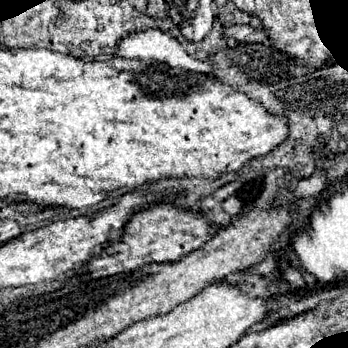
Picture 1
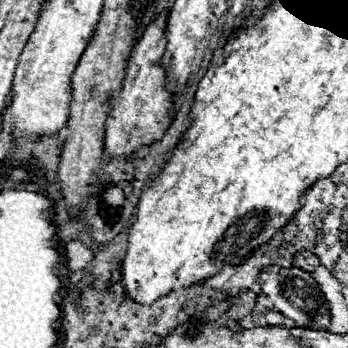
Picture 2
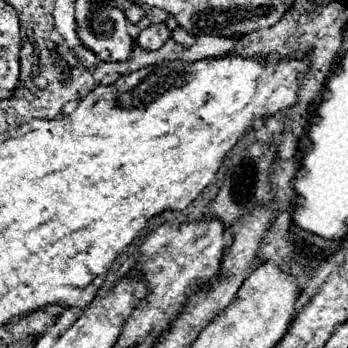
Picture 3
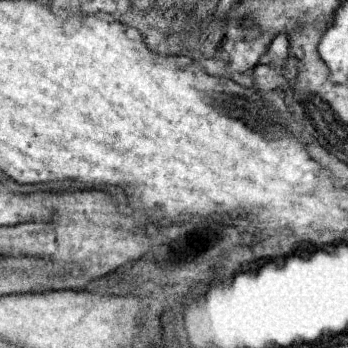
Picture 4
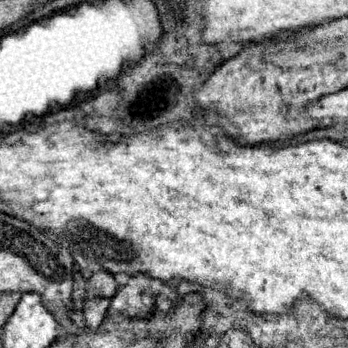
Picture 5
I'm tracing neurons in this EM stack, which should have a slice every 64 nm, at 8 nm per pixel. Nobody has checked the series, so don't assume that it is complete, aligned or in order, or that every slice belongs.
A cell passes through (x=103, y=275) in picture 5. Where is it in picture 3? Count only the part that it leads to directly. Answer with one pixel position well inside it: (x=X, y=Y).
(x=152, y=37)

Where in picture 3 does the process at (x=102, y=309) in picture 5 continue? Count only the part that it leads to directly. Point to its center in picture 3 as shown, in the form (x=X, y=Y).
(x=133, y=12)

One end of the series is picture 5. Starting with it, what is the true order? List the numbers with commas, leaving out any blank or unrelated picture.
5, 4, 3, 2, 1

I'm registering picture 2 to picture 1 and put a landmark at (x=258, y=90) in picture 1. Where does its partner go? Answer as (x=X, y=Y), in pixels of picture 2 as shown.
(x=185, y=293)

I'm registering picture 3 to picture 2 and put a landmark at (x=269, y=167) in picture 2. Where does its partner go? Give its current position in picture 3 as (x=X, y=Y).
(x=83, y=150)

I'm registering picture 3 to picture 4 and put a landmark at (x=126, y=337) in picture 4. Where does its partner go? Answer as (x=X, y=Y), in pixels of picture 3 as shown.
(x=276, y=310)

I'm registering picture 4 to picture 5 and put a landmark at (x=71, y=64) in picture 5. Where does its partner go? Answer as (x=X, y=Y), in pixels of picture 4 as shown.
(x=256, y=301)

